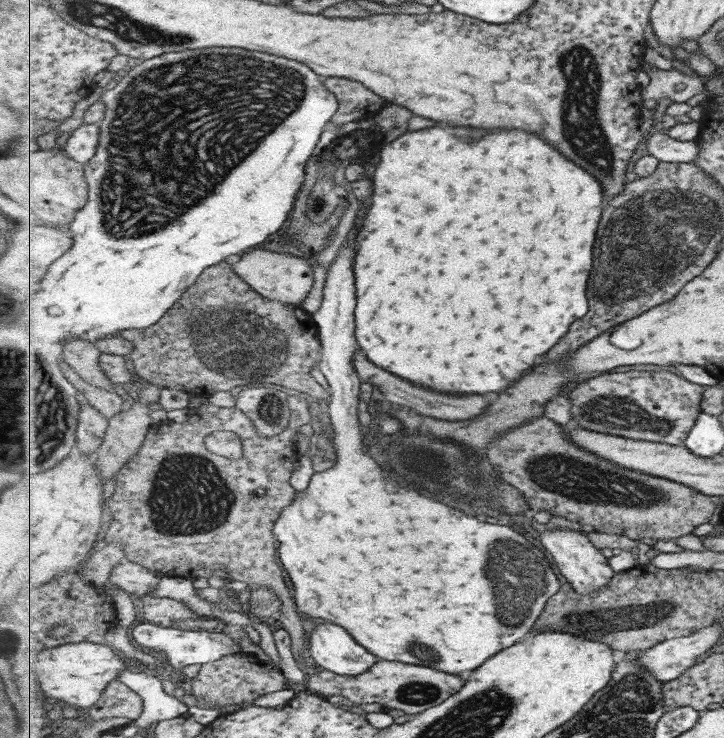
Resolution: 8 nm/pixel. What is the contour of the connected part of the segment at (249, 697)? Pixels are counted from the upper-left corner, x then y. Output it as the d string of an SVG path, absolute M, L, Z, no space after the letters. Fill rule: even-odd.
M241 652L202 664L197 676L191 679L191 688L196 698L207 700L212 706L238 704L250 707L252 702L267 694L287 689L288 679L279 665L273 662L260 662L253 656Z

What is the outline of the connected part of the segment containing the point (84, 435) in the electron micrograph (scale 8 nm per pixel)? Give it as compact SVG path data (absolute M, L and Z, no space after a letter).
M80 395L81 413L79 413L77 451L89 455L98 452L109 426L110 420L105 418L95 406L91 406Z

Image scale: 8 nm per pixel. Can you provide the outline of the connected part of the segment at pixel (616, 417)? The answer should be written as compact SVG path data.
M669 371L602 373L567 392L566 396L573 399L570 426L637 440L683 445L695 423L699 422L699 416L703 415L700 406L705 388Z

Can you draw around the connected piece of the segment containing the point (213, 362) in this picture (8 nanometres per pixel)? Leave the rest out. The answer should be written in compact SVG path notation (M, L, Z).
M230 262L206 268L197 283L153 327L127 329L119 334L134 344L130 359L135 373L163 389L210 397L213 392L233 390L235 386L259 384L267 388L270 384L307 393L323 403L331 400L332 394L311 376L311 369L318 366L321 357L320 330L313 314L303 311L299 305L263 297L242 280Z

